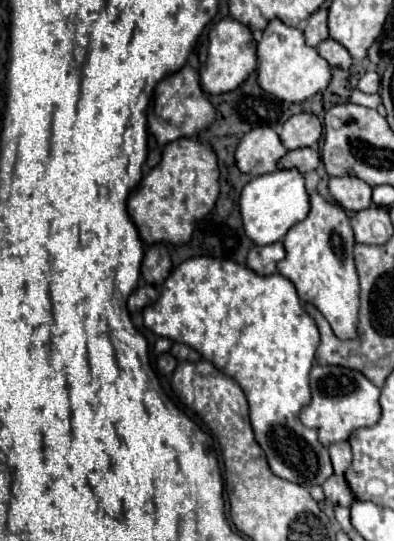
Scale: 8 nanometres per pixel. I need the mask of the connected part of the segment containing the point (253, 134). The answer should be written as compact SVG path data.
M270 126L252 128L236 148L236 164L242 172L258 176L278 168L278 160L286 154L278 134Z

